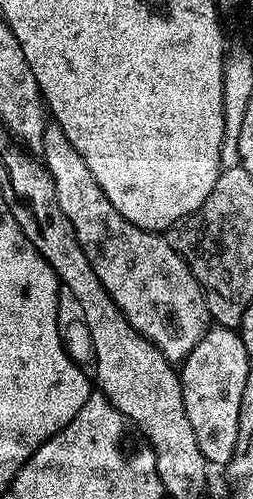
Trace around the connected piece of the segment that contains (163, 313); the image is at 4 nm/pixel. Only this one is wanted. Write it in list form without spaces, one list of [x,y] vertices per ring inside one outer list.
[[[56,123],[46,124],[45,133],[42,135],[39,148],[45,152],[43,164],[49,170],[57,191],[57,202],[63,215],[73,224],[82,251],[87,255],[99,283],[111,295],[113,302],[123,311],[123,315],[137,328],[167,358],[168,361],[180,363],[186,355],[193,350],[195,343],[203,336],[206,329],[210,328],[211,318],[209,308],[205,302],[205,290],[189,270],[189,264],[182,259],[176,249],[168,240],[164,241],[161,233],[152,233],[146,229],[135,227],[107,199],[103,187],[95,183],[95,175],[87,167],[84,159],[75,151],[75,147],[63,135],[63,131]]]

